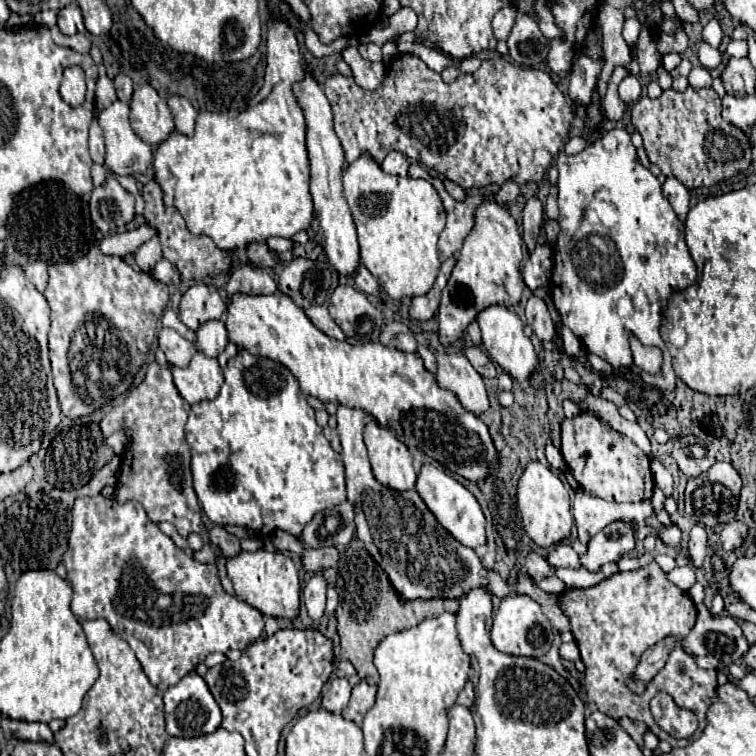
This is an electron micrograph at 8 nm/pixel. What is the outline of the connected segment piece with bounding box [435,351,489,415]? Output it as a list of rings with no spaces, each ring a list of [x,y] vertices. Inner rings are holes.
[[[443,353],[437,355],[437,381],[443,389],[451,389],[457,393],[461,405],[479,415],[489,409],[489,395],[483,383],[483,377],[473,369],[469,359],[463,353]]]

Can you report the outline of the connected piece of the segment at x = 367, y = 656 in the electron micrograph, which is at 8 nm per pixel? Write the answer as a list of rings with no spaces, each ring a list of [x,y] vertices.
[[[351,539],[343,547],[343,555],[339,559],[337,573],[345,581],[345,595],[339,601],[337,615],[337,631],[341,637],[341,659],[347,659],[357,669],[357,675],[369,683],[377,685],[379,673],[373,665],[375,647],[391,633],[399,633],[419,625],[429,617],[439,617],[441,613],[457,613],[459,603],[455,599],[417,599],[417,601],[401,601],[395,589],[391,587],[385,571],[373,561],[373,557],[365,551],[359,539]]]

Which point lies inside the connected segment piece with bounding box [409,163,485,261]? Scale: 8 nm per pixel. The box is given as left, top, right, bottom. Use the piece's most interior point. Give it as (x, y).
(460, 214)

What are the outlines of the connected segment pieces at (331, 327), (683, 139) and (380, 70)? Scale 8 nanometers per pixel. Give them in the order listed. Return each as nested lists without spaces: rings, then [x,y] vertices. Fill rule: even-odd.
[[[311,305],[305,309],[307,317],[311,319],[311,323],[321,329],[327,337],[331,339],[337,339],[337,341],[345,341],[345,335],[343,331],[337,327],[337,323],[331,319],[329,311],[327,311],[327,305]]]
[[[687,87],[685,91],[667,89],[667,91],[663,91],[663,95],[659,99],[641,97],[633,105],[631,117],[633,117],[635,129],[643,137],[649,161],[653,165],[657,165],[663,175],[679,179],[687,189],[711,187],[711,185],[715,185],[719,181],[725,181],[725,179],[745,171],[751,165],[749,137],[741,129],[735,129],[733,125],[723,121],[723,117],[721,117],[721,99],[711,87],[709,89]]]
[[[345,47],[343,51],[341,51],[341,57],[343,57],[343,61],[347,61],[349,63],[349,67],[351,67],[351,71],[353,71],[353,77],[355,77],[355,81],[357,81],[357,85],[361,87],[361,89],[367,89],[367,91],[375,91],[381,83],[383,83],[383,79],[385,79],[385,73],[387,73],[387,67],[385,67],[385,63],[371,63],[371,61],[365,61],[361,55],[359,55],[359,51],[357,51],[357,47]]]

